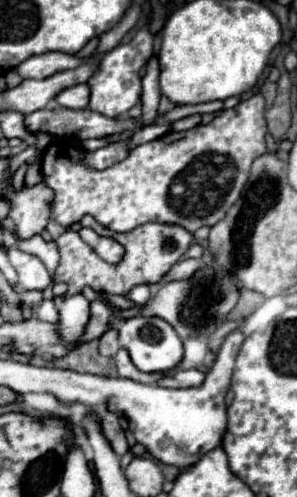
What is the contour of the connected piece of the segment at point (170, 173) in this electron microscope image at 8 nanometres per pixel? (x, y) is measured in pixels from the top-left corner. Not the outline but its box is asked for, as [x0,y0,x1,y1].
[41,93,265,233]

